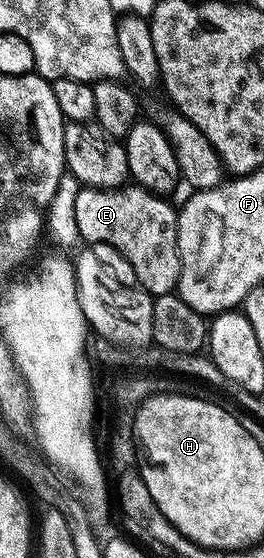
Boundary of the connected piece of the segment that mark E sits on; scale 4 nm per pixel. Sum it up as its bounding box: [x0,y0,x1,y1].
[76,186,182,297]

